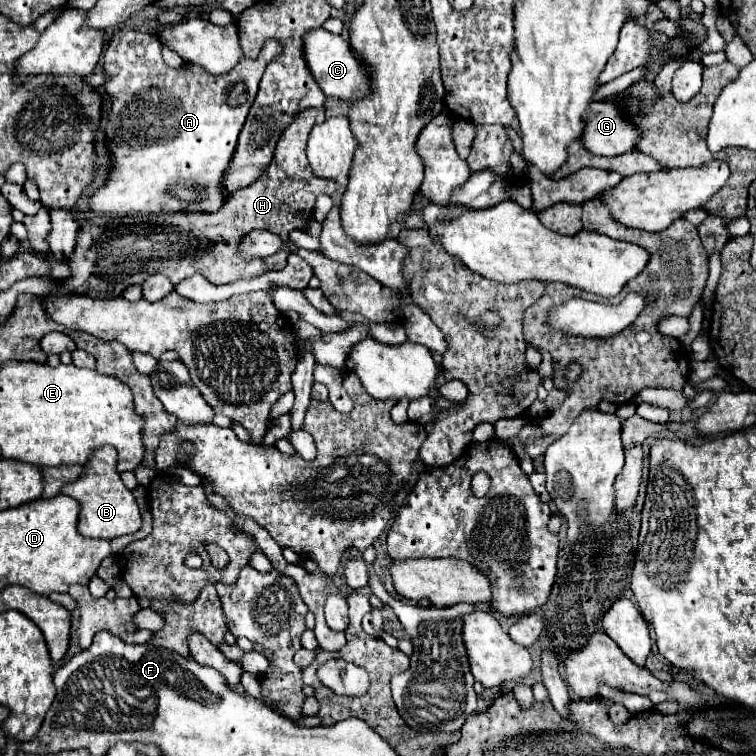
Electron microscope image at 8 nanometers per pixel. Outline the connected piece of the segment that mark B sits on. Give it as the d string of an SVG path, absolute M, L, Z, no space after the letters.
M100 446L94 450L94 456L86 464L86 470L80 476L80 480L66 484L66 488L62 488L62 494L76 498L82 506L80 518L78 518L78 532L82 532L82 536L112 540L140 530L140 524L142 524L140 508L136 504L132 490L128 490L122 484L120 474L116 470L116 462L118 462L118 454L114 452L114 448Z

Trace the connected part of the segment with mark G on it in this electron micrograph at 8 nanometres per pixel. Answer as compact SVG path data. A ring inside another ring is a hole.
M614 98L594 102L586 110L586 126L580 142L598 156L620 156L636 150L642 130Z

